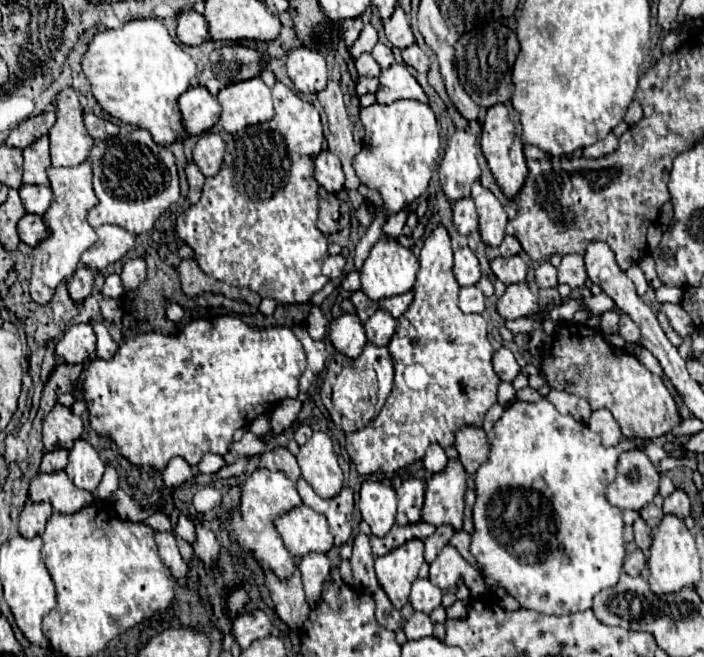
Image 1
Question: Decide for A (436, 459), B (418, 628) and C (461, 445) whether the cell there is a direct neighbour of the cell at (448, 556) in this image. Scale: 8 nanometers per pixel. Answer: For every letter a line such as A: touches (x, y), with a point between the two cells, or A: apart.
A: apart
B: apart
C: apart

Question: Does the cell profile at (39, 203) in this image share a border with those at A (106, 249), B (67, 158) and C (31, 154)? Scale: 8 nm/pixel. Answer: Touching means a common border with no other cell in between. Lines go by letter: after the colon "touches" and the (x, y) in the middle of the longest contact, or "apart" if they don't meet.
A: apart
B: apart
C: touches (35, 184)

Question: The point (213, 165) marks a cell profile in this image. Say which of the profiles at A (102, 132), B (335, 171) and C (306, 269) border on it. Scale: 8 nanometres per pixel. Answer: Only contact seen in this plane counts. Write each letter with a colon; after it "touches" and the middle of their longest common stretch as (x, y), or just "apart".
A: apart
B: apart
C: touches (221, 164)

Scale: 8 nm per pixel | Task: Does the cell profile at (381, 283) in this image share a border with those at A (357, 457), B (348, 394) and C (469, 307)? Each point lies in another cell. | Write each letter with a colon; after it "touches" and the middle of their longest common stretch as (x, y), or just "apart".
A: touches (417, 273)
B: apart
C: apart

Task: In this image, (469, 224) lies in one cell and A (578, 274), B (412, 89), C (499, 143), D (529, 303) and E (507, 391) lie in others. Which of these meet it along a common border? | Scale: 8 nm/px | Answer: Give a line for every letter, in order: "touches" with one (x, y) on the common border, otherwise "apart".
A: apart
B: apart
C: apart
D: apart
E: apart

